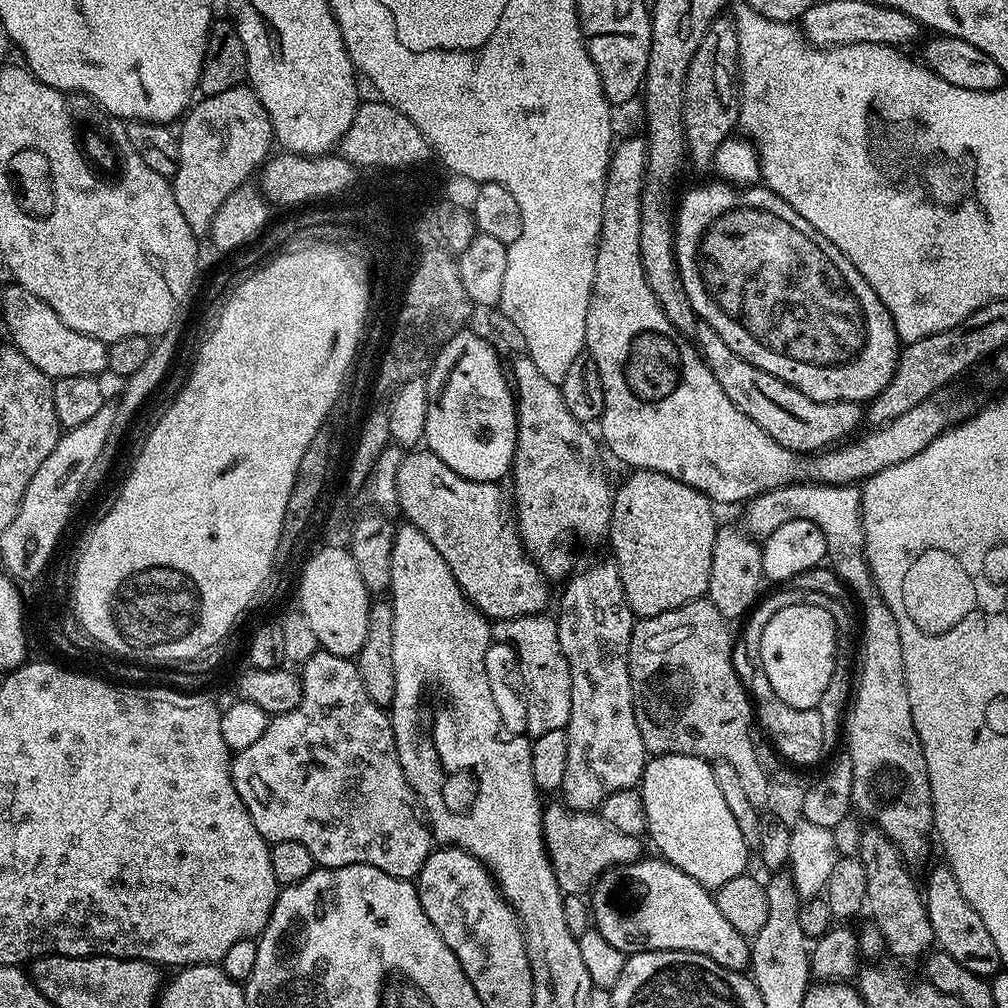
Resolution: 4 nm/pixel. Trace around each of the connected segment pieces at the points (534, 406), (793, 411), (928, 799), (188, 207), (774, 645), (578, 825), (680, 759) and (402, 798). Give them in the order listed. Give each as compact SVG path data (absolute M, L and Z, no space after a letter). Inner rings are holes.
M516 356L512 364L510 360L510 383L516 393L516 456L512 460L510 480L516 483L514 512L518 517L518 531L528 554L549 581L563 581L573 575L577 567L576 547L579 544L584 548L596 548L607 541L614 488L608 485L596 461L597 437L592 437L589 429L578 418L574 418L574 414L570 414L560 385L550 382L550 378L546 378L546 374L534 366L531 356Z
M702 322L696 331L694 343L710 366L714 378L718 378L722 390L726 390L726 398L730 398L730 402L734 402L742 414L758 422L758 426L762 426L762 430L766 430L774 442L786 446L791 452L816 454L829 446L839 445L847 441L860 420L862 424L865 419L866 412L860 404L849 400L814 402L814 398L806 398L802 390L782 382L782 378L774 378L774 374L746 362L746 358L734 354L734 350L730 350L730 346L718 338L718 330L714 330L714 326Z
M797 482L783 484L781 488L771 488L752 497L747 505L748 513L742 521L743 527L753 537L766 538L778 526L786 526L788 520L809 520L814 522L826 538L828 554L827 563L832 563L836 576L860 599L864 607L864 645L858 652L858 679L854 684L854 695L850 700L850 711L846 716L846 732L848 728L848 748L846 754L854 770L854 786L852 787L852 807L878 827L898 845L900 853L909 865L924 864L928 860L928 835L933 835L932 795L930 794L930 778L926 770L926 758L920 745L918 734L914 730L914 718L910 714L910 698L906 690L906 674L902 662L902 638L900 627L886 602L880 597L880 590L868 565L866 558L866 534L862 526L862 510L860 509L861 489L854 484L810 484Z
M241 86L197 99L180 126L178 170L170 183L182 218L186 218L196 237L204 238L208 236L214 214L218 214L226 198L249 183L251 176L248 175L269 159L274 148L272 123L251 87Z
M803 602L779 610L766 627L760 630L762 632L760 643L762 670L766 670L766 678L770 678L770 690L774 690L774 694L779 700L786 702L786 706L798 710L815 709L820 703L822 694L826 694L826 690L832 687L832 675L836 669L838 639L834 618L815 602Z
M563 802L544 808L544 845L548 848L560 891L567 895L587 893L607 868L641 859L640 843L641 837L614 830L614 826L596 812L576 812Z
M652 756L644 765L644 778L640 781L640 793L646 806L648 826L647 835L652 835L661 857L673 864L678 870L690 874L706 889L717 890L732 878L745 875L750 849L742 838L742 830L738 830L738 822L734 822L734 814L726 807L722 799L722 790L718 790L718 782L714 782L712 764L701 760L699 756Z
M317 650L302 665L298 675L302 682L302 702L298 702L298 706L286 714L271 717L262 738L258 738L258 742L246 746L246 750L235 753L232 761L232 781L254 822L254 826L258 826L258 834L262 834L262 838L272 844L302 842L302 846L306 846L306 850L310 850L310 854L314 854L317 865L325 868L365 864L366 866L374 866L394 878L415 881L416 875L419 874L426 862L426 858L434 850L434 841L432 829L428 827L427 819L418 815L416 792L410 786L410 782L402 770L402 762L398 758L398 750L396 749L391 715L385 709L378 707L374 698L370 698L370 694L366 694L366 690L362 686L362 678L356 669L355 659Z

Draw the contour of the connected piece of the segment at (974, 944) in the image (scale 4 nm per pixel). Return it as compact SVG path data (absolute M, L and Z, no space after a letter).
M947 866L936 868L928 876L928 888L923 889L924 905L930 914L930 926L934 926L934 938L939 951L950 954L954 962L962 962L966 970L985 978L991 978L1001 971L998 946L994 946L994 938L990 938L990 930L978 918L978 910L966 902L962 889L958 887L958 878Z

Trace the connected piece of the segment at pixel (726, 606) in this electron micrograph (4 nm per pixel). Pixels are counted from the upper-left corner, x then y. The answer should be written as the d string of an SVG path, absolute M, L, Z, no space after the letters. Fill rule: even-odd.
M717 527L714 540L714 558L710 564L710 582L706 596L725 619L738 618L747 610L749 612L757 603L761 595L760 587L766 584L764 567L762 566L763 557L763 547L743 527Z

